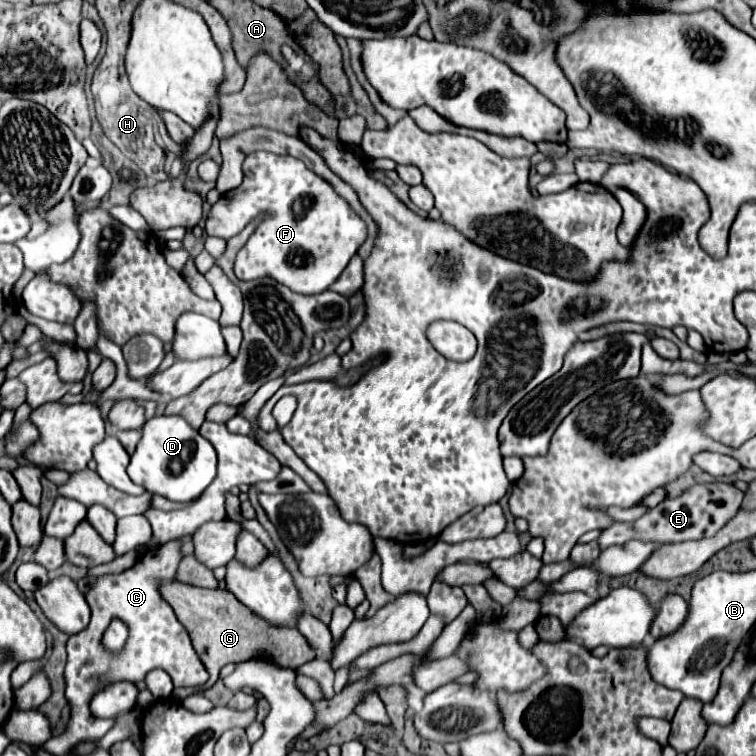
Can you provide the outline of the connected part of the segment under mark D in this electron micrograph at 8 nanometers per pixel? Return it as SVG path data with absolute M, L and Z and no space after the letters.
M161 415L151 417L143 425L143 437L131 455L127 475L137 485L143 485L149 493L167 497L169 501L189 503L203 489L211 485L217 473L217 455L213 445L199 435L183 417L179 415Z

